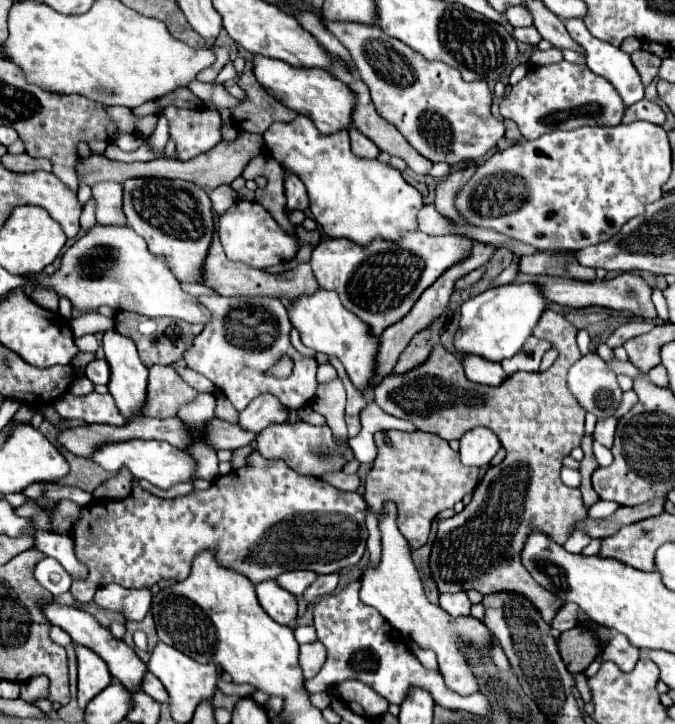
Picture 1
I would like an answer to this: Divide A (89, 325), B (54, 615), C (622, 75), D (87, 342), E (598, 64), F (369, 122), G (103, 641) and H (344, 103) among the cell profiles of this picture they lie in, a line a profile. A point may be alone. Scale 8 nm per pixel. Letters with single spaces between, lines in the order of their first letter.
A
B G
C E
D
F
H

